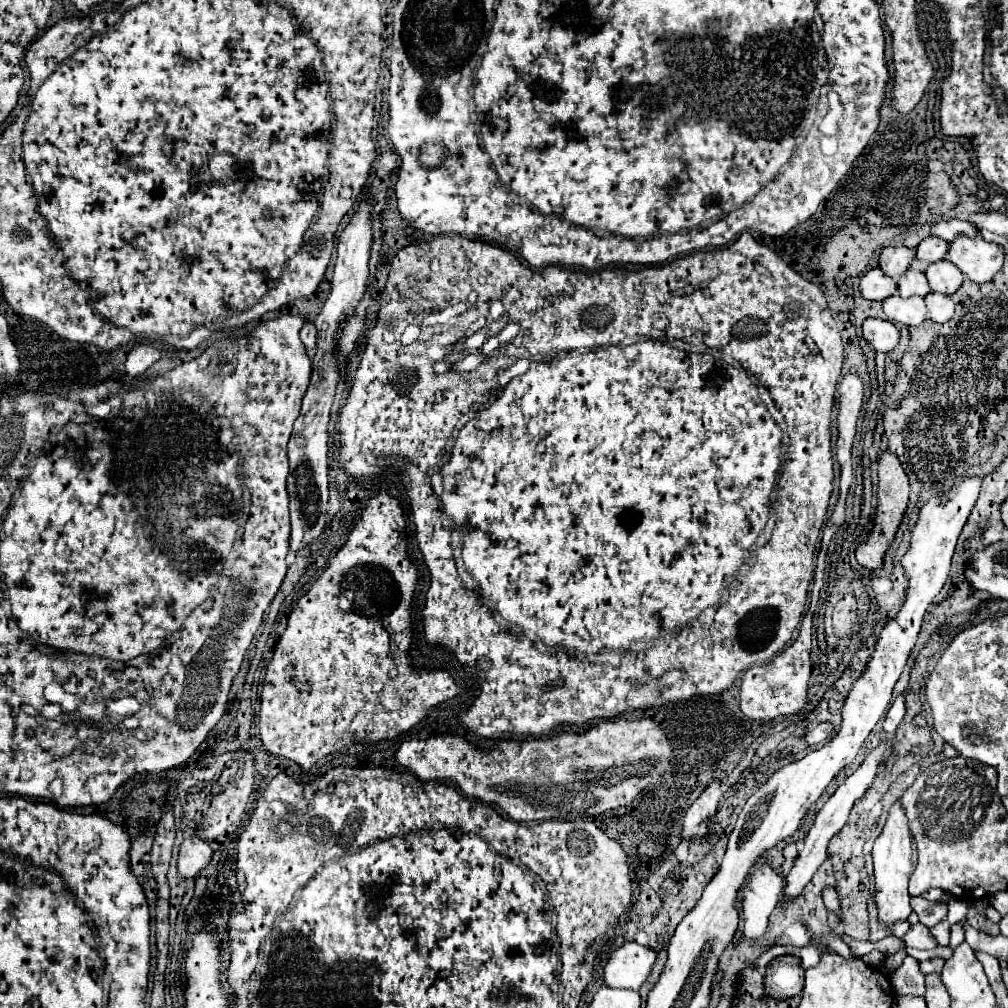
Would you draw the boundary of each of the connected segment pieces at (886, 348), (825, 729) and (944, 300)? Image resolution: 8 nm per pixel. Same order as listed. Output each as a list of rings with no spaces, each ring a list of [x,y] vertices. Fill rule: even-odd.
[[[868,318],[862,324],[862,336],[876,352],[890,352],[900,340],[900,330],[888,320]]]
[[[822,722],[818,726],[810,726],[806,732],[806,742],[812,746],[824,744],[830,736],[834,734],[834,724],[832,722]]]
[[[930,292],[926,298],[926,306],[928,306],[928,314],[934,322],[948,322],[954,316],[956,304],[950,296],[944,296],[940,292]]]

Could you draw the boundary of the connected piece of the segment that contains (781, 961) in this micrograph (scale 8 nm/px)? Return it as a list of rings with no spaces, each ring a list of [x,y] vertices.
[[[780,956],[766,968],[766,992],[772,998],[786,1000],[802,992],[804,968],[792,956]]]

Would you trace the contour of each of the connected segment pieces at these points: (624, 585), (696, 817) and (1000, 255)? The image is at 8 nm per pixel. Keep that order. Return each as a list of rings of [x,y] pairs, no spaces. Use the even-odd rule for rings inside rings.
[[[748,232],[742,234],[738,240],[734,240],[734,242],[732,242],[730,246],[726,246],[726,248],[716,248],[716,250],[712,250],[712,252],[694,252],[694,254],[690,254],[690,256],[676,258],[676,260],[672,260],[672,262],[666,265],[644,267],[644,270],[602,270],[602,274],[584,274],[584,272],[574,272],[574,270],[562,268],[562,266],[544,266],[544,270],[531,270],[526,264],[522,264],[514,254],[504,252],[502,248],[498,248],[498,246],[494,246],[494,244],[486,244],[486,242],[480,242],[480,240],[466,240],[466,238],[462,238],[462,236],[438,236],[438,238],[430,240],[430,242],[410,244],[410,246],[402,248],[402,250],[394,256],[392,268],[390,268],[390,274],[388,274],[388,282],[386,282],[386,288],[382,290],[382,294],[388,294],[388,298],[384,298],[384,304],[380,304],[378,322],[376,322],[376,326],[374,326],[374,328],[370,330],[370,334],[368,334],[368,344],[366,344],[366,350],[364,350],[364,354],[362,354],[362,360],[360,360],[356,378],[354,378],[354,382],[352,382],[348,400],[346,400],[346,404],[342,406],[342,410],[340,410],[340,420],[338,420],[338,430],[340,430],[340,456],[338,456],[338,462],[340,462],[340,468],[346,470],[346,474],[352,476],[354,480],[358,480],[360,484],[368,484],[368,482],[380,478],[386,470],[392,470],[396,464],[401,466],[403,462],[416,466],[416,468],[418,468],[418,476],[434,474],[434,472],[438,472],[440,466],[444,464],[446,438],[452,436],[452,434],[454,436],[458,431],[456,438],[454,438],[454,448],[452,448],[452,452],[450,452],[450,460],[448,460],[448,462],[442,466],[442,470],[440,470],[440,474],[442,474],[442,486],[444,486],[444,490],[442,490],[442,494],[440,494],[440,500],[442,500],[442,512],[444,512],[444,516],[452,522],[452,528],[454,528],[454,530],[460,534],[460,538],[462,538],[462,562],[464,562],[464,568],[466,568],[466,572],[468,573],[467,576],[459,575],[458,580],[458,568],[456,570],[456,561],[454,562],[454,556],[452,556],[452,544],[450,544],[448,522],[444,522],[444,516],[440,514],[440,502],[438,502],[438,496],[434,494],[432,486],[430,486],[424,478],[418,478],[418,480],[402,480],[402,484],[404,484],[404,488],[408,490],[408,496],[410,496],[410,500],[412,500],[412,514],[414,514],[414,524],[416,524],[416,538],[418,538],[418,544],[420,544],[420,552],[422,552],[422,556],[424,556],[424,562],[426,562],[426,566],[428,566],[428,570],[430,570],[430,590],[428,590],[428,594],[426,594],[424,620],[422,620],[425,638],[431,645],[443,646],[446,652],[450,652],[452,656],[456,656],[456,660],[463,665],[466,671],[469,671],[470,675],[478,677],[474,684],[475,687],[468,687],[476,688],[478,690],[478,696],[474,702],[472,702],[472,706],[470,706],[468,710],[458,712],[458,724],[460,724],[462,728],[466,728],[468,732],[472,732],[474,736],[478,736],[478,738],[482,738],[482,740],[504,740],[504,738],[508,738],[508,736],[536,736],[536,738],[538,738],[538,736],[546,736],[546,734],[554,732],[554,730],[560,728],[562,724],[568,724],[568,726],[584,726],[584,724],[588,724],[590,720],[594,720],[594,718],[610,720],[610,718],[620,716],[620,714],[624,714],[624,712],[628,712],[628,710],[648,710],[648,708],[652,708],[652,706],[664,706],[664,704],[670,704],[670,702],[684,702],[684,700],[690,700],[690,698],[694,698],[694,696],[716,696],[716,694],[722,694],[724,690],[732,688],[732,684],[736,682],[736,678],[738,678],[740,674],[744,674],[748,668],[752,668],[752,666],[758,664],[758,662],[768,662],[770,658],[774,658],[778,652],[782,652],[782,650],[792,642],[792,636],[794,636],[794,632],[796,632],[796,626],[800,624],[802,614],[804,614],[804,608],[806,608],[808,588],[810,588],[810,584],[812,584],[812,580],[814,580],[814,568],[816,568],[816,566],[814,566],[814,552],[816,552],[816,544],[818,544],[818,538],[820,538],[820,530],[822,530],[822,526],[824,526],[824,522],[826,522],[828,502],[830,502],[830,496],[832,496],[832,490],[834,490],[834,484],[832,484],[832,482],[834,482],[834,460],[832,460],[832,430],[830,430],[830,424],[832,424],[832,408],[834,408],[836,384],[838,384],[840,370],[842,370],[842,360],[844,360],[844,346],[842,346],[842,338],[840,338],[838,324],[836,324],[836,320],[834,320],[832,314],[830,314],[830,308],[828,308],[828,302],[826,302],[824,292],[822,292],[816,284],[804,280],[804,278],[802,278],[798,272],[794,272],[774,250],[770,250],[770,248],[764,246],[764,244],[758,244]],[[511,321],[520,322],[520,324],[522,324],[522,330],[519,330],[515,340],[511,341],[507,346],[482,346],[478,351],[477,346],[454,346],[455,342],[463,338],[466,331],[471,328],[471,325],[474,323],[476,323],[476,328],[480,327],[479,329],[481,329],[482,327],[487,327],[491,334],[497,334],[506,326],[507,322]],[[428,346],[454,346],[454,350],[446,358],[432,364],[428,358],[422,358],[422,356],[420,356]],[[528,348],[538,348],[538,354],[540,354],[540,356],[546,356],[546,358],[548,358],[548,356],[556,356],[560,350],[564,350],[564,352],[570,352],[570,350],[572,350],[572,354],[566,354],[564,358],[552,358],[550,362],[532,362],[532,364],[530,364],[528,358],[520,358],[520,356],[528,356]],[[474,586],[478,587],[480,596],[482,596],[482,600],[485,602],[484,606],[482,606],[482,600],[480,600],[478,592],[470,590],[470,588]]]
[[[714,780],[710,786],[700,794],[700,798],[688,808],[682,824],[682,840],[692,842],[704,838],[708,834],[708,824],[714,820],[718,812],[718,804],[722,798],[720,782]]]
[[[958,238],[950,244],[948,260],[956,264],[966,278],[972,282],[984,284],[992,282],[992,278],[1000,272],[1004,262],[1004,252],[1000,246],[992,242],[984,242],[984,238]]]

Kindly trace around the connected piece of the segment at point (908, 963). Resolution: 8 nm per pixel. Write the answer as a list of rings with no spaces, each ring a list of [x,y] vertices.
[[[906,956],[902,966],[890,976],[892,986],[898,996],[924,996],[924,972],[920,970],[920,962],[912,956]]]

